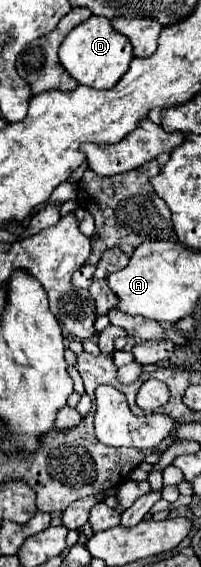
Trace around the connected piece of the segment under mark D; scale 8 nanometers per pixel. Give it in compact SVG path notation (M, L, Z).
M91 16L77 24L59 46L59 60L63 68L79 80L79 84L91 88L113 88L119 78L129 70L133 58L133 46L125 36L121 36L105 16Z

